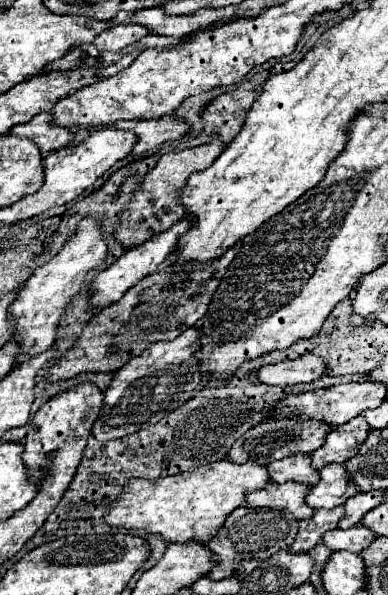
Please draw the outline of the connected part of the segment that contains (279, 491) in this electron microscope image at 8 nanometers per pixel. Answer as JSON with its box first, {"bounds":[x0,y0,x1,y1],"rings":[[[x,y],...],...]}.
{"bounds":[246,483,314,519],"rings":[[[268,483],[264,489],[246,495],[246,505],[290,511],[298,519],[310,519],[314,509],[306,505],[306,495],[308,487],[300,483]]]}

